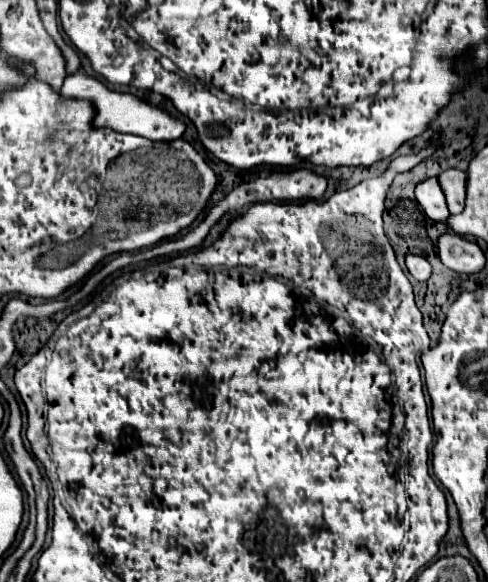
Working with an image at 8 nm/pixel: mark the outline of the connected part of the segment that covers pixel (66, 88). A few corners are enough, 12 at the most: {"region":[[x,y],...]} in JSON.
{"region":[[68,75],[64,99],[94,105],[94,127],[150,141],[182,137],[184,123],[98,79]]}

